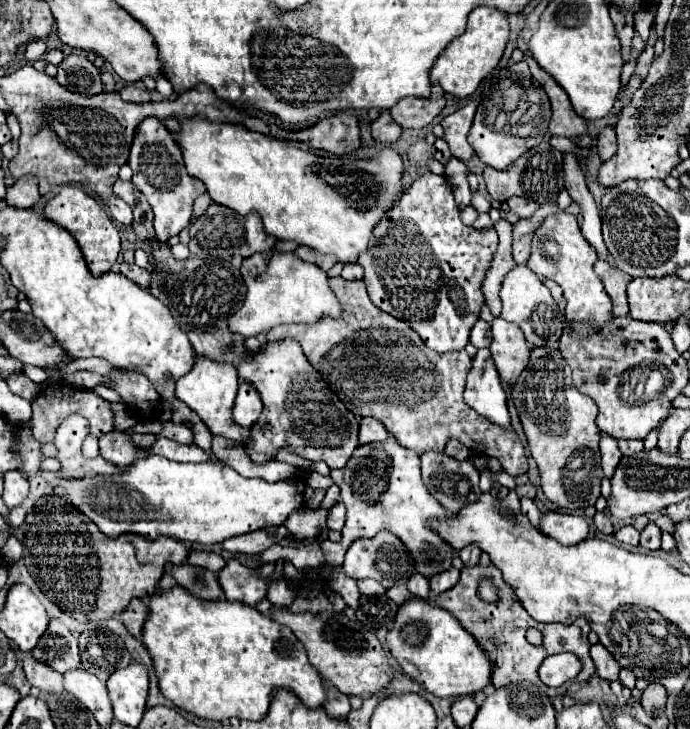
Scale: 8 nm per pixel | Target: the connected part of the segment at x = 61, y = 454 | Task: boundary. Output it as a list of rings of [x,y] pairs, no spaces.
[[[68,416],[64,424],[58,426],[54,436],[54,446],[58,448],[56,458],[62,464],[60,476],[64,478],[82,478],[82,476],[96,476],[96,474],[112,474],[122,472],[120,468],[114,468],[114,464],[108,464],[104,458],[84,458],[80,452],[80,446],[84,438],[88,436],[88,420],[82,416]]]

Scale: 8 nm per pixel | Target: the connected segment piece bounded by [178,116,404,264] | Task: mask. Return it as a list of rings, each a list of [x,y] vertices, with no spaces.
[[[194,116],[182,122],[178,144],[184,152],[188,174],[200,178],[206,184],[206,190],[214,202],[224,204],[238,214],[258,212],[262,216],[266,234],[278,240],[294,240],[302,246],[318,250],[320,254],[332,254],[340,264],[358,262],[358,256],[368,250],[368,242],[372,240],[372,232],[378,222],[404,194],[404,162],[392,146],[380,148],[372,158],[318,156],[298,150],[284,140],[246,130],[244,126],[220,124],[218,164],[218,124],[204,120],[204,116]]]

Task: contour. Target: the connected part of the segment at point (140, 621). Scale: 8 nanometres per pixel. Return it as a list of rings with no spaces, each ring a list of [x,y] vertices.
[[[138,598],[132,600],[132,604],[122,614],[122,622],[126,624],[128,632],[136,640],[142,640],[142,628],[144,628],[146,618],[148,618],[148,606],[142,600],[138,600]]]

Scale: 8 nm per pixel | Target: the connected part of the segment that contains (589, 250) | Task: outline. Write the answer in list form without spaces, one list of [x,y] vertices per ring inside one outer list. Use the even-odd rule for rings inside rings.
[[[558,212],[550,214],[544,224],[540,224],[532,238],[532,256],[528,258],[528,268],[540,278],[550,278],[558,282],[566,298],[566,318],[568,322],[588,322],[594,326],[606,324],[610,316],[612,302],[600,284],[600,278],[594,274],[594,262],[598,260],[596,250],[580,234],[578,222],[572,214]]]

